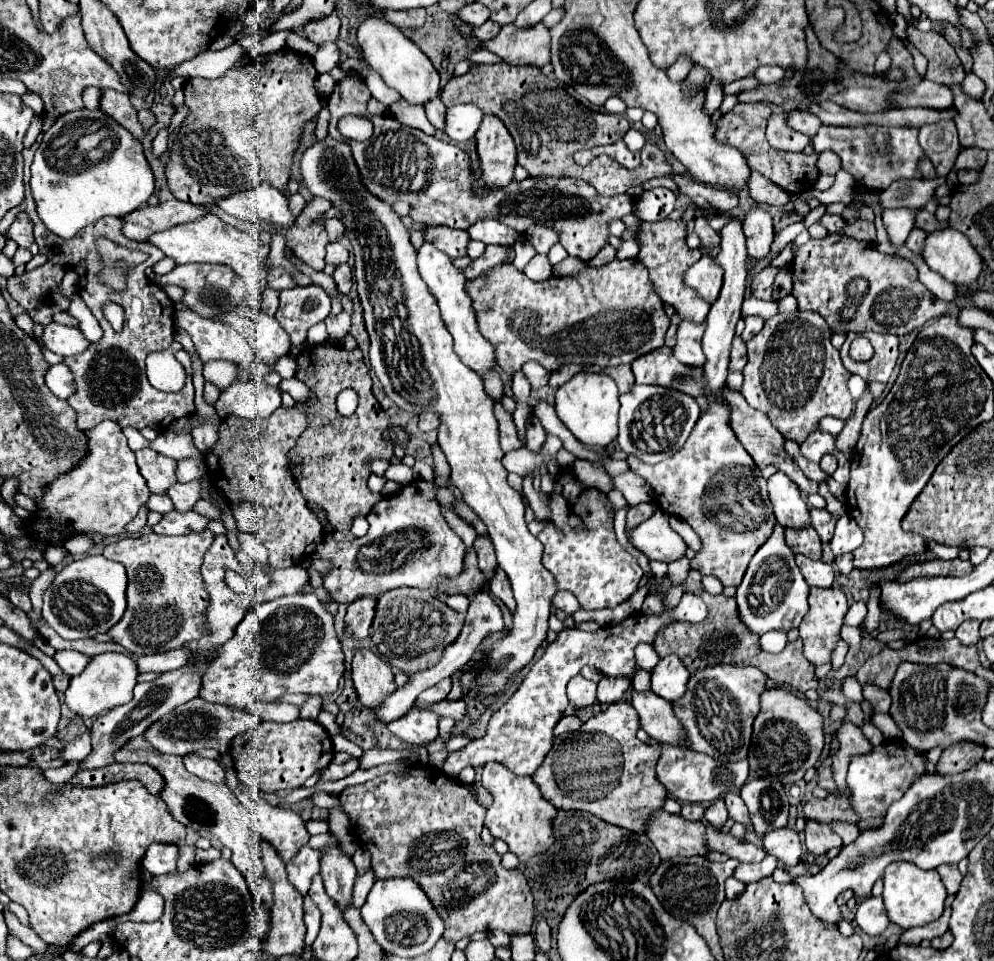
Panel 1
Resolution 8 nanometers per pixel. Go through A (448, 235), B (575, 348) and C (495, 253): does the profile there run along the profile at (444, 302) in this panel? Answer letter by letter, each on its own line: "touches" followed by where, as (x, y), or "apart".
A: touches (439, 249)
B: touches (477, 323)
C: touches (465, 275)

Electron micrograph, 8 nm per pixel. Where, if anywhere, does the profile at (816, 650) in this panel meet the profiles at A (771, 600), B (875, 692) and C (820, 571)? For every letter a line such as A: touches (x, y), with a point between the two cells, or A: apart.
A: touches (808, 607)
B: apart
C: touches (822, 587)

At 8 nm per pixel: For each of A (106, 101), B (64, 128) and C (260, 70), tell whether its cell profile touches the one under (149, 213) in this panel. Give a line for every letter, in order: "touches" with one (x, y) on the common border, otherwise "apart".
A: apart
B: touches (133, 210)
C: touches (187, 201)

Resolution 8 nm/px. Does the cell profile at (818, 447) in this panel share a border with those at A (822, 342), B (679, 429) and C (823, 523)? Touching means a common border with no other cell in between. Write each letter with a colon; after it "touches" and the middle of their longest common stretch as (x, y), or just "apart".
A: touches (807, 436)
B: apart
C: apart

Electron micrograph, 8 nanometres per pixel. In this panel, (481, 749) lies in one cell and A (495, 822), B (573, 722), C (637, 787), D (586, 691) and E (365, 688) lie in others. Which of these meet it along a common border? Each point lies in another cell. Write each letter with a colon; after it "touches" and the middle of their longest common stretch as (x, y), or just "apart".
A: touches (508, 768)
B: touches (555, 725)
C: touches (544, 757)
D: touches (567, 684)
E: apart

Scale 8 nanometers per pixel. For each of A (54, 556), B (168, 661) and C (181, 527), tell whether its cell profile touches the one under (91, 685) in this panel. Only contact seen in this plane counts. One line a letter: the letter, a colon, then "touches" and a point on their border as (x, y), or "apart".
A: apart
B: touches (136, 665)
C: apart

